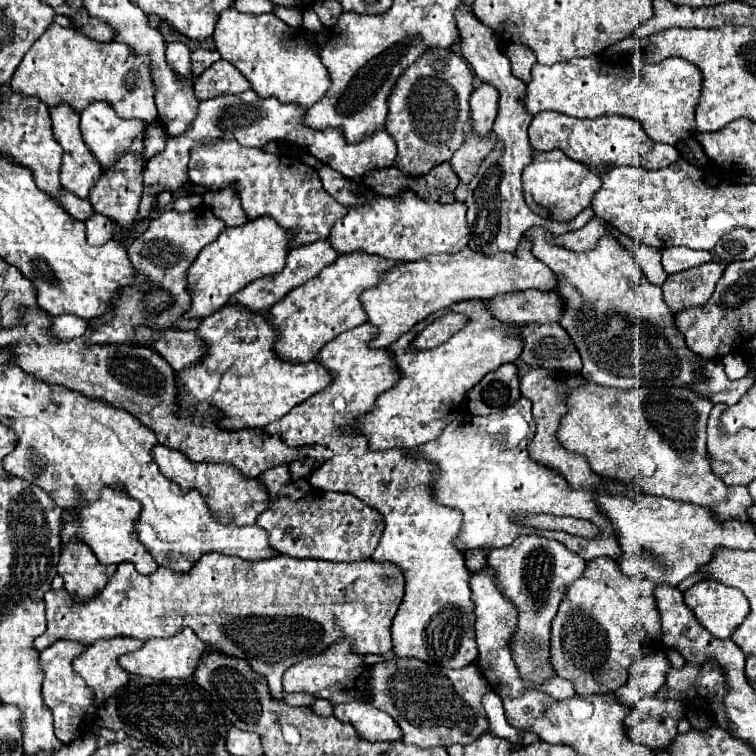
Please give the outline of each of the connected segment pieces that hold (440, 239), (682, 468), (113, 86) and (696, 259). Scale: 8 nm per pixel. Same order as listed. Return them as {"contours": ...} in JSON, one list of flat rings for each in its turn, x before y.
{"contours":[[[411,191,403,193,401,201,395,197,377,197,363,207,349,209,349,213,335,223,329,241,341,255,363,251,397,261,419,261,429,255,459,253,467,247,469,225,465,215,465,203,441,205,437,201,423,201]],[[587,381,581,389,571,393,569,401,571,409,567,417,563,417,557,433,559,445,575,455,583,455,595,473,623,483,633,481,647,495,663,495,669,499,679,499,695,505,707,505,715,513,715,517,719,517,719,521,727,519,749,521,745,509,753,501,751,495,747,493,747,487,727,487,723,481,719,481,719,477,711,473,705,449,705,429,713,405,707,397,699,397,691,389,669,389,669,391,653,391,645,387,613,389]],[[51,23,43,37,27,51,11,79,11,87,23,95,37,95,49,107,71,105,81,113,93,101,107,101,123,119,157,121,155,83,151,81,151,65,147,65,143,57,135,57,127,45,115,41,97,43,57,23]],[[669,247,663,249,661,253,663,253,663,269,668,269,668,272,685,271,713,261,711,251,693,251,687,247]]]}

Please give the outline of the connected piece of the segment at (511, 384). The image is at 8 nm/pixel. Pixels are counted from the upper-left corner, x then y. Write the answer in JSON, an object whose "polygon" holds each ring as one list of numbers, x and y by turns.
{"polygon":[[515,363,501,365,497,371,481,379,469,393,465,407,471,415,489,415,497,409,507,409,515,405,521,397,519,393,519,373]]}

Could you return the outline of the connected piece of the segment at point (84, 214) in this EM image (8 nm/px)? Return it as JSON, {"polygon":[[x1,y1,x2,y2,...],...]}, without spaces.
{"polygon":[[61,189,61,199,59,199,61,207,71,215,75,217,77,221,85,221,91,213,93,213,93,207,87,199,79,199,75,197,73,193,69,193,67,189]]}

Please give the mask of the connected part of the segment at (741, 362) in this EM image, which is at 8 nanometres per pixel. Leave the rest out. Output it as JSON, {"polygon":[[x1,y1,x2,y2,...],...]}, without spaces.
{"polygon":[[727,355,723,357,723,365,725,365,725,373,731,381,735,379,743,379,749,375,749,367,745,363,745,359,741,355]]}

